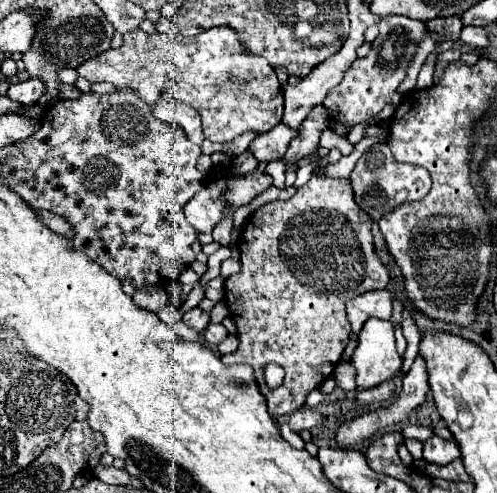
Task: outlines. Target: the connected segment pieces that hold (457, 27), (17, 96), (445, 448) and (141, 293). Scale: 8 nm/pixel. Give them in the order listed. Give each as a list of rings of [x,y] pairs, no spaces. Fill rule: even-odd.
[[[458,15],[430,19],[430,21],[424,21],[424,25],[428,25],[428,31],[432,35],[442,35],[442,37],[450,37],[450,39],[458,39],[460,31],[462,31],[462,23],[460,23]]]
[[[34,77],[34,79],[28,79],[28,81],[12,83],[10,89],[8,89],[8,97],[14,103],[20,103],[20,105],[34,105],[42,97],[42,91],[44,91],[42,81],[38,81]]]
[[[430,437],[424,443],[424,461],[436,463],[436,465],[448,465],[454,459],[460,457],[460,449],[456,441],[446,441],[440,437]]]
[[[144,285],[142,289],[136,289],[136,295],[132,299],[138,307],[142,307],[146,311],[152,311],[152,313],[160,313],[160,309],[168,301],[166,291],[158,285]]]

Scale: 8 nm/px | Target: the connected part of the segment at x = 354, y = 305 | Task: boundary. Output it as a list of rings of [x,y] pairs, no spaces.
[[[388,289],[366,291],[366,293],[346,301],[346,313],[348,313],[348,319],[352,325],[352,333],[354,333],[354,339],[350,341],[350,345],[344,351],[344,355],[350,357],[358,345],[358,333],[370,317],[390,319],[390,315],[392,315],[392,293]]]

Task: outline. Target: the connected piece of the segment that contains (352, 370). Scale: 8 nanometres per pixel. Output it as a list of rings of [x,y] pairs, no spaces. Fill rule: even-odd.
[[[344,359],[338,363],[334,371],[334,379],[340,389],[344,391],[354,391],[356,389],[356,367],[352,365],[350,359]]]

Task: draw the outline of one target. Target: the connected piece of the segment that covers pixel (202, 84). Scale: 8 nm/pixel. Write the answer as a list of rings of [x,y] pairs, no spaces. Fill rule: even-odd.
[[[224,27],[208,29],[196,37],[160,35],[160,33],[148,35],[142,29],[136,29],[136,31],[126,33],[124,45],[120,49],[108,49],[106,53],[80,65],[78,75],[88,79],[90,83],[108,81],[118,89],[130,89],[144,103],[156,103],[156,101],[166,101],[166,99],[184,101],[200,113],[202,125],[204,125],[204,137],[216,143],[228,143],[234,137],[250,129],[266,133],[282,121],[284,97],[282,97],[282,89],[280,89],[274,69],[268,65],[266,59],[246,53],[246,49],[242,51],[238,35],[232,29],[224,29]]]

